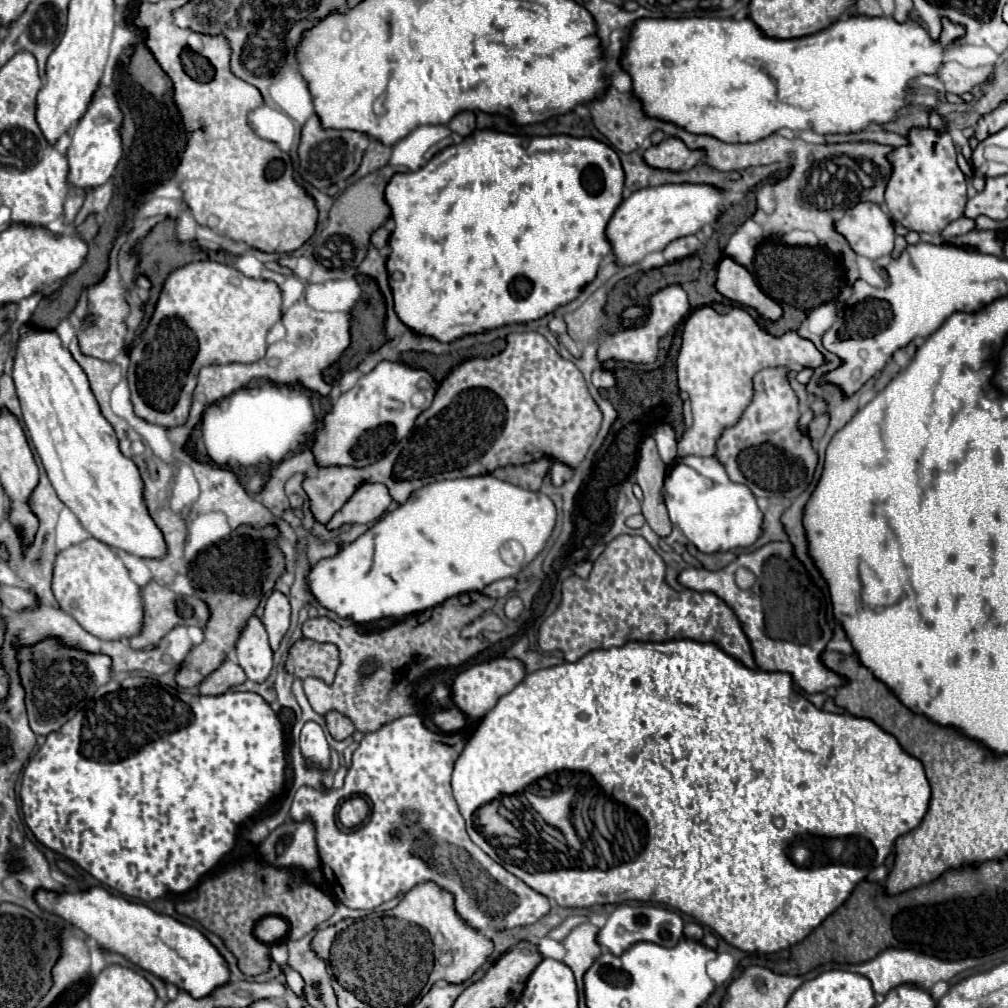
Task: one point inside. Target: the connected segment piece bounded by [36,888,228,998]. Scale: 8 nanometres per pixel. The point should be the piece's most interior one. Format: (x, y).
(171, 950)

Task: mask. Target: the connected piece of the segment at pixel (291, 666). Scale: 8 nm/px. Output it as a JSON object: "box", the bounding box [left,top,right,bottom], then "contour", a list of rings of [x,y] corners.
{"box":[286,638,340,684],"contour":[[[308,638],[298,640],[290,648],[286,662],[286,670],[298,676],[300,680],[314,676],[324,680],[326,684],[334,682],[334,674],[338,666],[340,666],[340,658],[334,644],[318,644]]]}

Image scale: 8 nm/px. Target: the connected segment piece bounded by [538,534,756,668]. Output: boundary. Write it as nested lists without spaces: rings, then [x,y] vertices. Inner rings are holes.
[[[616,536],[604,552],[598,556],[598,560],[592,566],[592,572],[586,580],[578,576],[570,576],[562,582],[562,598],[564,604],[556,610],[552,618],[548,618],[538,634],[538,644],[542,650],[560,650],[564,654],[564,660],[576,662],[590,650],[598,648],[614,648],[622,646],[630,640],[640,642],[668,642],[668,640],[696,640],[696,642],[712,642],[718,644],[724,652],[738,658],[748,668],[754,668],[754,656],[750,642],[742,630],[740,620],[736,618],[734,610],[716,594],[712,592],[696,592],[696,590],[672,590],[666,580],[666,564],[662,556],[658,556],[652,546],[642,536]]]

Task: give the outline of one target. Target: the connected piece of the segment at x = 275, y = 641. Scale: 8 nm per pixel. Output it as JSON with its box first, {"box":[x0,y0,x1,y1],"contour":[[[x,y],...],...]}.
{"box":[264,592,290,652],"contour":[[[272,592],[272,596],[268,598],[264,610],[264,626],[270,636],[270,646],[276,652],[290,626],[290,604],[284,594]]]}

